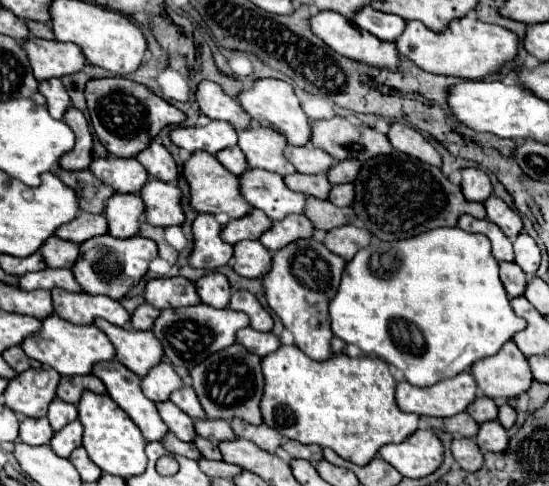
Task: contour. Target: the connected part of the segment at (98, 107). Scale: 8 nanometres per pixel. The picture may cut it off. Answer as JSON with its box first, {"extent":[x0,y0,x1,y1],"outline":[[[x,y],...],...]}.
{"extent":[86,77,186,157],"outline":[[[112,77],[112,79],[92,79],[86,85],[86,103],[90,111],[92,127],[100,139],[100,143],[108,149],[114,157],[136,157],[148,143],[158,137],[158,133],[168,125],[180,125],[186,121],[186,115],[164,101],[162,97],[154,95],[146,85],[130,81],[126,77]]]}

